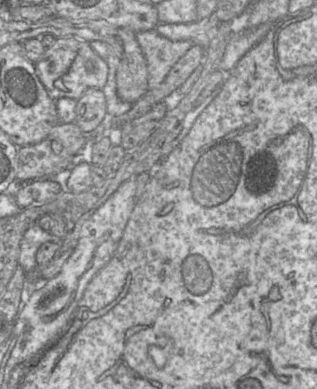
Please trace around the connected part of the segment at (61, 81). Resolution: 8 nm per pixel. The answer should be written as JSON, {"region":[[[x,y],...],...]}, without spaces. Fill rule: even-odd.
{"region":[[[57,38],[35,63],[35,69],[39,80],[53,100],[60,98],[78,100],[89,89],[102,90],[108,77],[106,61],[91,48],[89,42],[77,38]]]}

